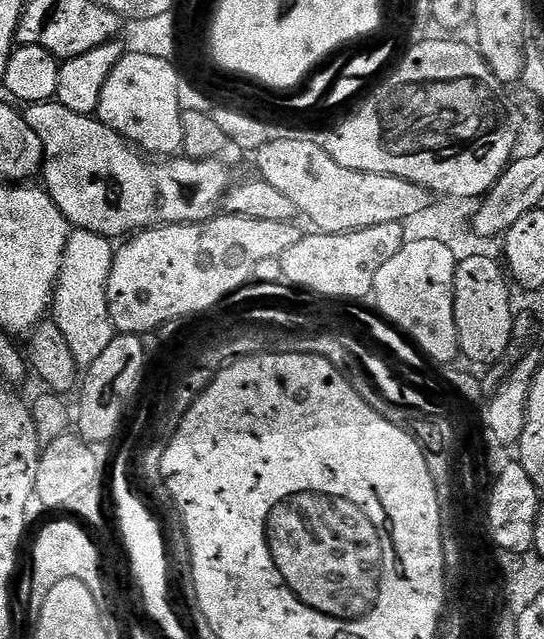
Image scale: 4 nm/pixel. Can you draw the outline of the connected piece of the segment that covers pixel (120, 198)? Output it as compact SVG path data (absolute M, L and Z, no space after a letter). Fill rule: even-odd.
M30 103L24 108L23 114L27 125L31 125L35 133L39 133L45 146L45 190L49 192L55 205L59 205L63 217L67 217L70 225L83 231L99 233L104 239L117 241L167 223L201 223L205 219L212 219L218 214L219 204L231 186L229 171L221 164L220 158L165 157L160 161L150 161L128 139L100 119L93 115L71 113L71 109L67 109L62 103Z

